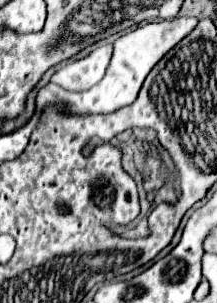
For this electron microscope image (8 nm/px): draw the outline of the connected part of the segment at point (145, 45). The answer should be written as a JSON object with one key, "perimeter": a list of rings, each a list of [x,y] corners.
{"perimeter":[[[175,17],[175,19],[165,19],[165,21],[153,21],[147,23],[123,37],[119,37],[115,41],[115,53],[111,59],[111,65],[105,73],[105,77],[91,87],[89,91],[81,91],[81,93],[73,93],[67,91],[55,83],[47,83],[39,95],[37,95],[37,109],[45,109],[45,107],[53,107],[59,105],[59,109],[65,109],[67,115],[97,115],[97,113],[113,113],[121,107],[131,105],[141,87],[145,77],[151,73],[151,69],[167,55],[167,51],[171,51],[183,37],[187,37],[197,25],[195,17]]]}

